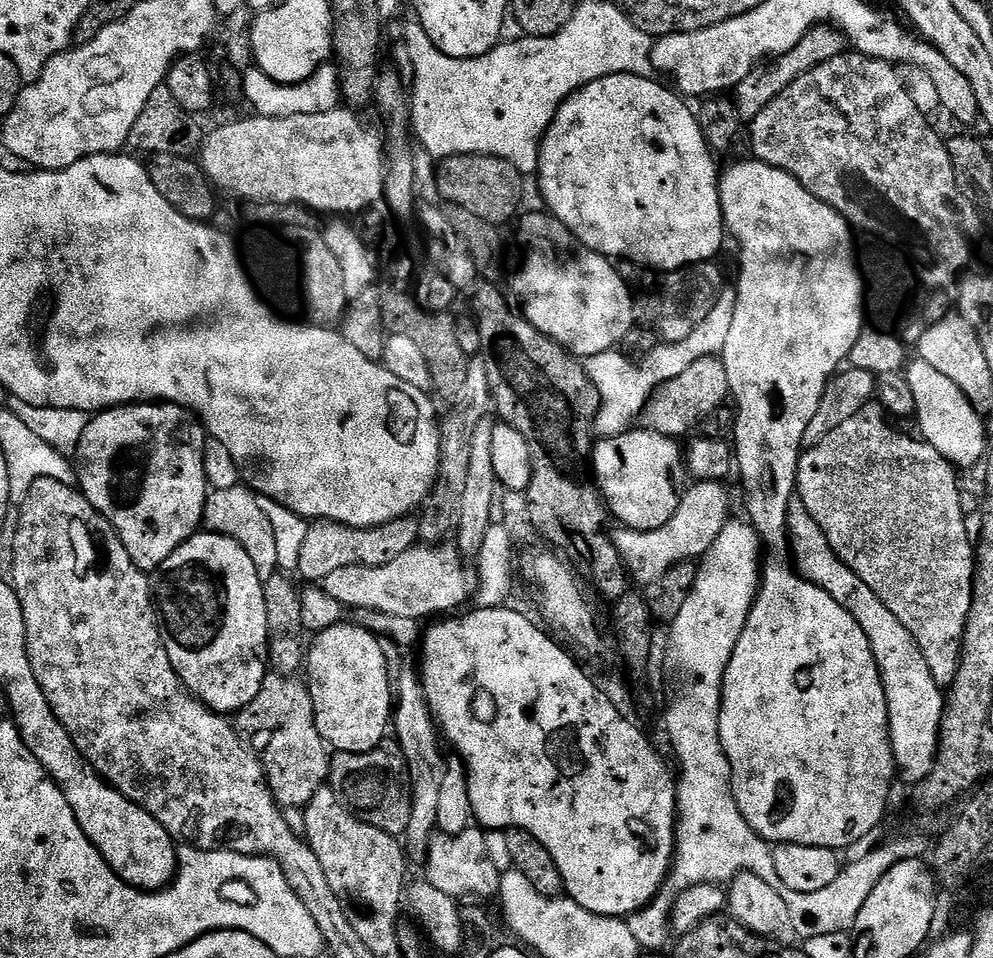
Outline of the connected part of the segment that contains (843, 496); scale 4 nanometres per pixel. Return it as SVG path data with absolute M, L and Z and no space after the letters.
M879 403L867 404L854 418L842 422L838 430L832 430L818 446L807 449L796 471L798 500L804 503L803 511L824 531L840 561L854 570L886 602L898 622L910 630L935 680L948 686L959 675L964 634L972 612L974 540L968 537L968 524L964 521L957 469L923 438L903 436L887 422Z

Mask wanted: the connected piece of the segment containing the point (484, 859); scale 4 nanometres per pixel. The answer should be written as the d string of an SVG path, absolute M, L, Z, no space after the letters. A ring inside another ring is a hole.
M470 827L460 836L437 835L431 845L431 852L432 873L426 876L426 880L438 890L442 890L442 894L460 902L469 898L484 902L492 898L488 896L499 897L502 873L492 861L485 833L479 827Z

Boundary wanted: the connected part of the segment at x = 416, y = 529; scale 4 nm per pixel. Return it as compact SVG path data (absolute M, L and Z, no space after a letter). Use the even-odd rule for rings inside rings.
M416 518L395 520L378 528L351 528L345 524L335 524L333 520L322 520L311 525L306 542L300 551L298 565L299 575L304 575L308 582L323 582L334 574L334 570L346 570L350 566L386 566L386 562L394 562L394 558L402 558L410 549L417 547L420 536L420 524Z

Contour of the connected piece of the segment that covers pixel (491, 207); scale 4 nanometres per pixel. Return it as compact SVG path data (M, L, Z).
M452 156L449 160L439 161L437 168L440 168L436 172L437 190L450 203L457 204L458 209L472 212L478 218L488 220L495 226L508 224L512 219L515 221L521 215L520 207L524 204L524 180L526 180L526 176L510 162L497 156Z

